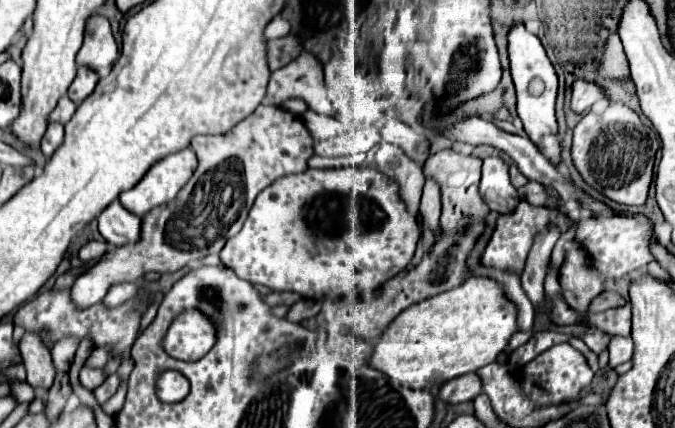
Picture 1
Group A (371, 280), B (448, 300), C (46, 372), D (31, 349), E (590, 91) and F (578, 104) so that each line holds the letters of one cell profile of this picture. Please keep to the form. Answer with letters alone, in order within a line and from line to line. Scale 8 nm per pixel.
A
B
C D
E F

